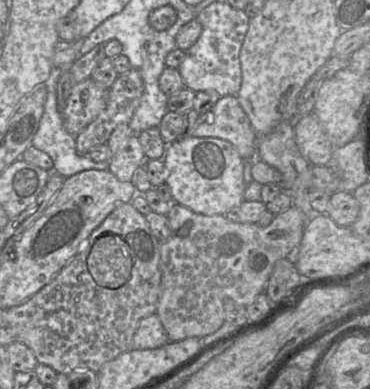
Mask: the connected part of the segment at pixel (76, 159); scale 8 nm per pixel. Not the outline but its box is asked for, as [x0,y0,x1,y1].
[32,79,108,178]

